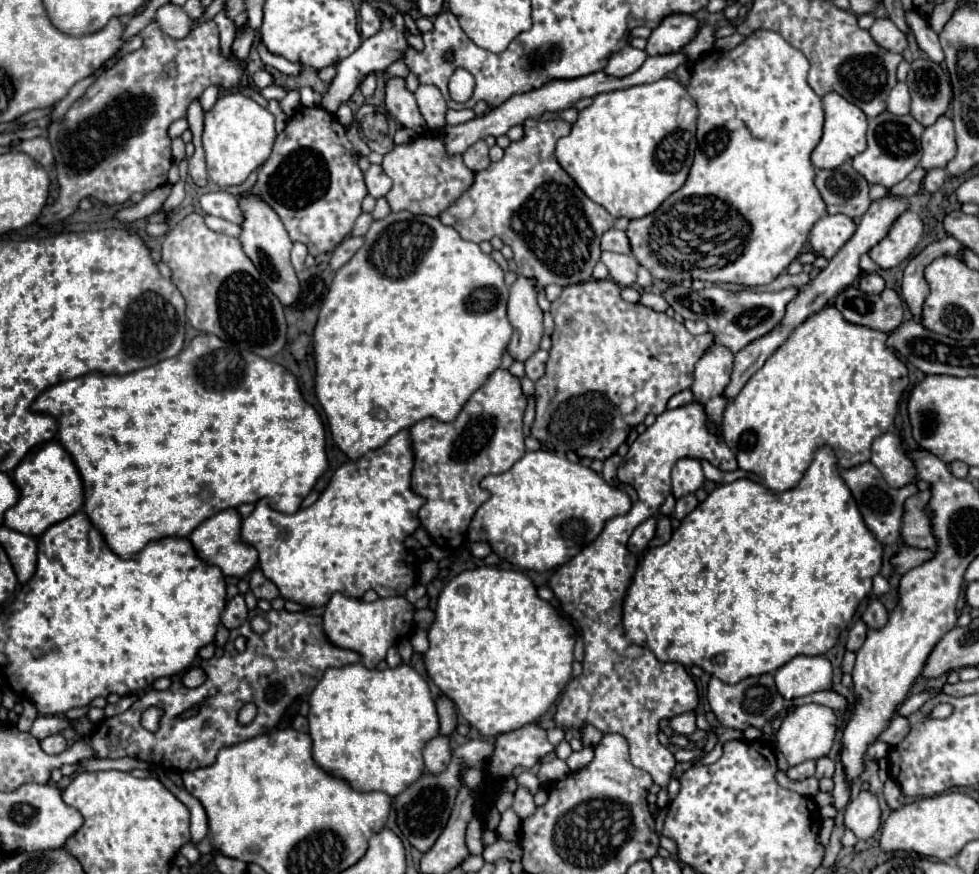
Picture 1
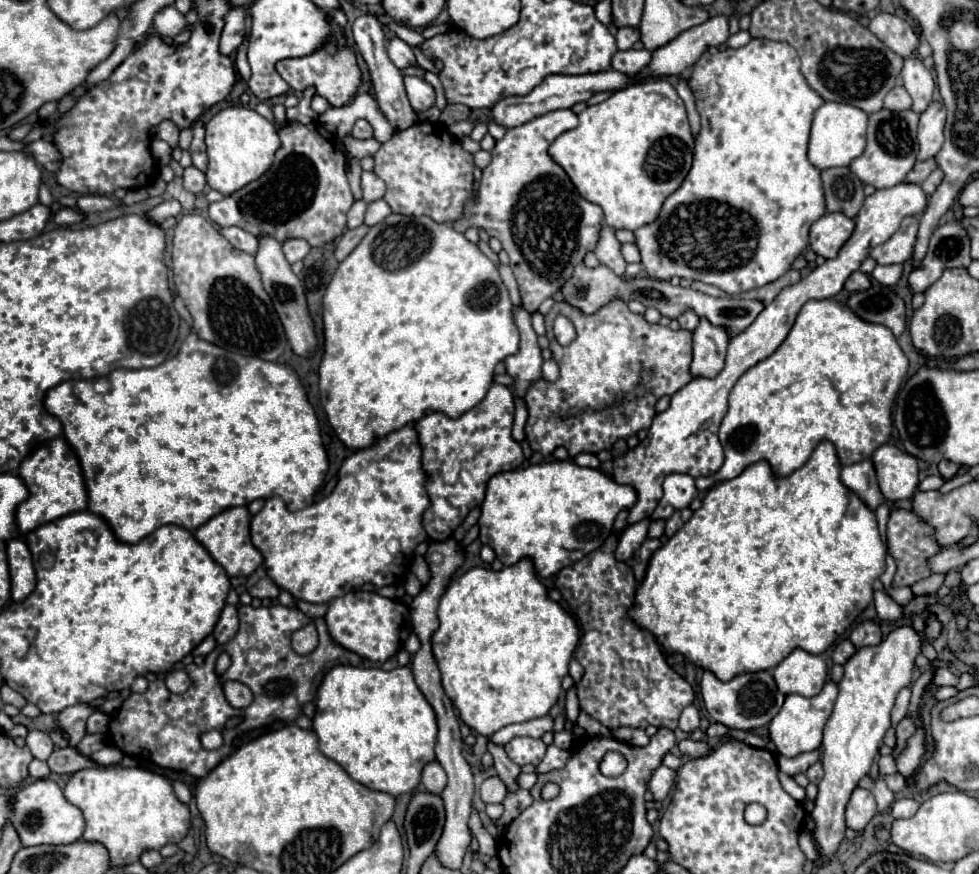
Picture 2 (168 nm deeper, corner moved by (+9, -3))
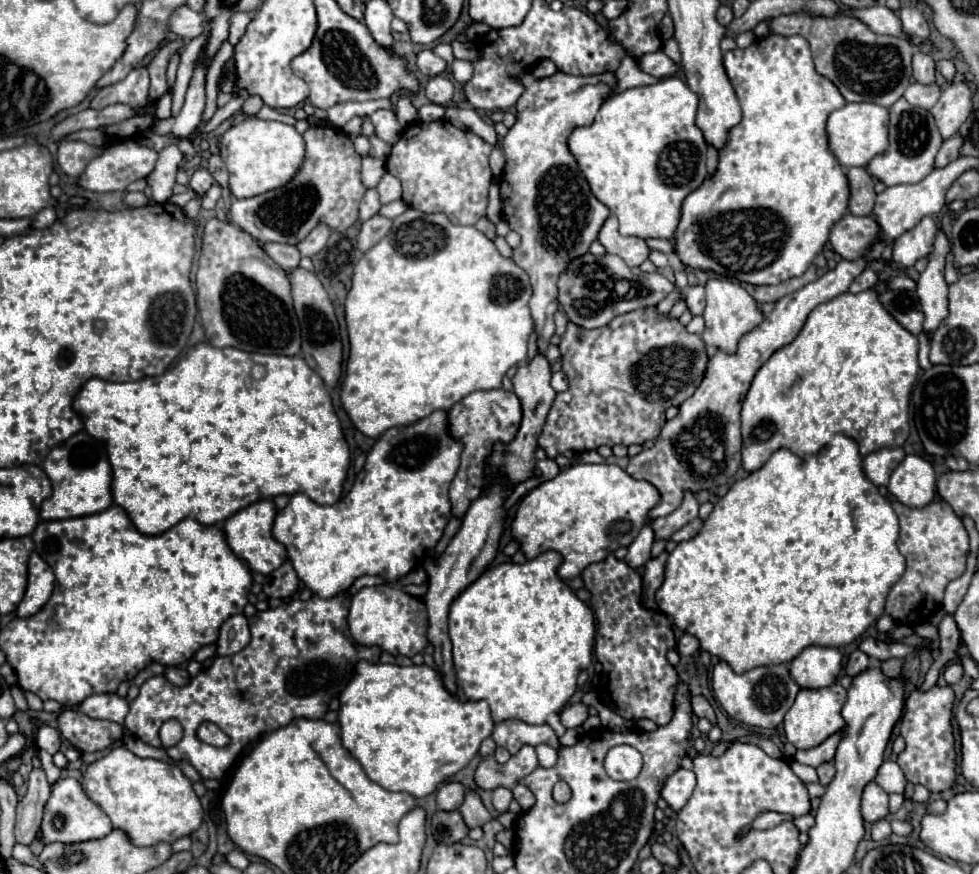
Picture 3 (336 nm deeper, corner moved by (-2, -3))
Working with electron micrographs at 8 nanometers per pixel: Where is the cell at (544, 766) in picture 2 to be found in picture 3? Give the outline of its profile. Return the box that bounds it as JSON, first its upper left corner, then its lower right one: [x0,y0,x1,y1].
[492,720,560,754]

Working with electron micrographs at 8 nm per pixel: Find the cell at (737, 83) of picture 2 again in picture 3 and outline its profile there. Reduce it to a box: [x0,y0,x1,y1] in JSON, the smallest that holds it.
[672,36,848,286]

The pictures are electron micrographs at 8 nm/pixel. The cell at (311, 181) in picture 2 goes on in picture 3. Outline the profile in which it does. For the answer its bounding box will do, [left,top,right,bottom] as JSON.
[230,124,364,244]

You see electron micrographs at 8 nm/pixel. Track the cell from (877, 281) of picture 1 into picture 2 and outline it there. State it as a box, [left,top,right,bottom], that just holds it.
[845,272,871,292]

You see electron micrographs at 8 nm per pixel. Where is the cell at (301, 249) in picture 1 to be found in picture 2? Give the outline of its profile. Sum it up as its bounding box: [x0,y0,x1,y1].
[283,240,311,264]

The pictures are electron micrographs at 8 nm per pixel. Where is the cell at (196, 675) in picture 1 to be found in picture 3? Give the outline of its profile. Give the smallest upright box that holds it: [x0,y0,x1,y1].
[164,668,190,686]

